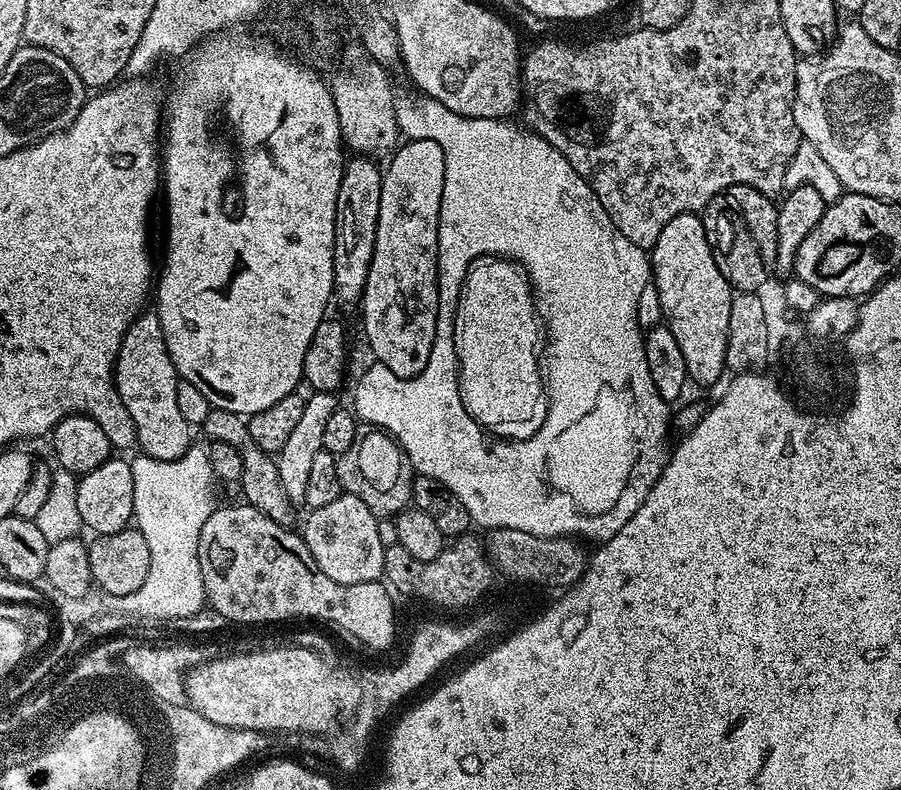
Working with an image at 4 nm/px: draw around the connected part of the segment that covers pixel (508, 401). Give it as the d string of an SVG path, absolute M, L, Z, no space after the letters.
M484 258L473 263L464 279L464 285L460 291L458 306L454 314L454 350L456 351L456 366L460 378L460 397L464 403L464 409L470 414L470 418L474 418L480 423L480 427L484 429L485 433L506 440L525 440L533 436L542 426L548 409L548 393L542 375L542 364L538 356L536 360L536 343L539 340L541 343L542 321L536 310L531 283L520 265L508 258Z

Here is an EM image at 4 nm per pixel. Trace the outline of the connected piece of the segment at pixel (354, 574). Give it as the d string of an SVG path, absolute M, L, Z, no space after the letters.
M341 494L327 506L313 508L304 520L302 535L310 554L316 563L316 569L326 578L334 578L334 582L357 584L358 582L379 581L384 574L384 550L378 539L376 515L362 502L362 498L354 498Z

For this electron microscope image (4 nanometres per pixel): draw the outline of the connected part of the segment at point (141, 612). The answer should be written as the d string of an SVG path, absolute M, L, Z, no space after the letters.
M193 446L173 460L136 456L129 461L134 485L133 519L149 547L150 571L142 586L133 594L121 597L120 604L124 611L144 618L166 618L174 622L198 614L206 607L198 538L214 507L209 449Z

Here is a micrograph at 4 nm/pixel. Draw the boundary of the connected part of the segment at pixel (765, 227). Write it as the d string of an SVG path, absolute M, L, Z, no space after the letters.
M731 184L719 196L710 198L702 213L706 242L710 242L710 250L714 254L714 262L718 262L718 270L722 270L722 278L736 292L760 292L768 280L769 272L776 267L778 254L778 204L775 199L745 184Z

